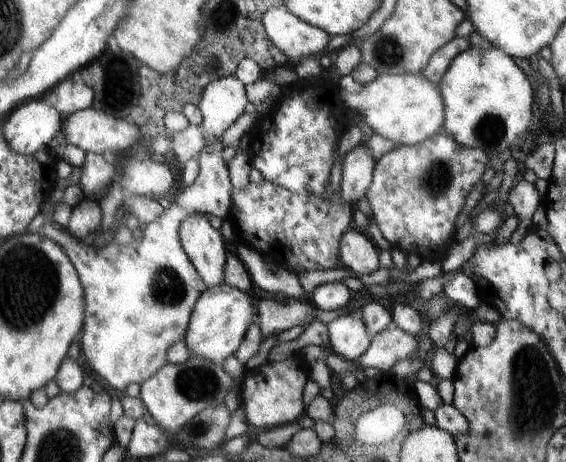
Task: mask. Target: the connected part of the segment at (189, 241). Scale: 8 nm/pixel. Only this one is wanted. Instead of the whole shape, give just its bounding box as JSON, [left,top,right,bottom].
[178,212,228,288]

